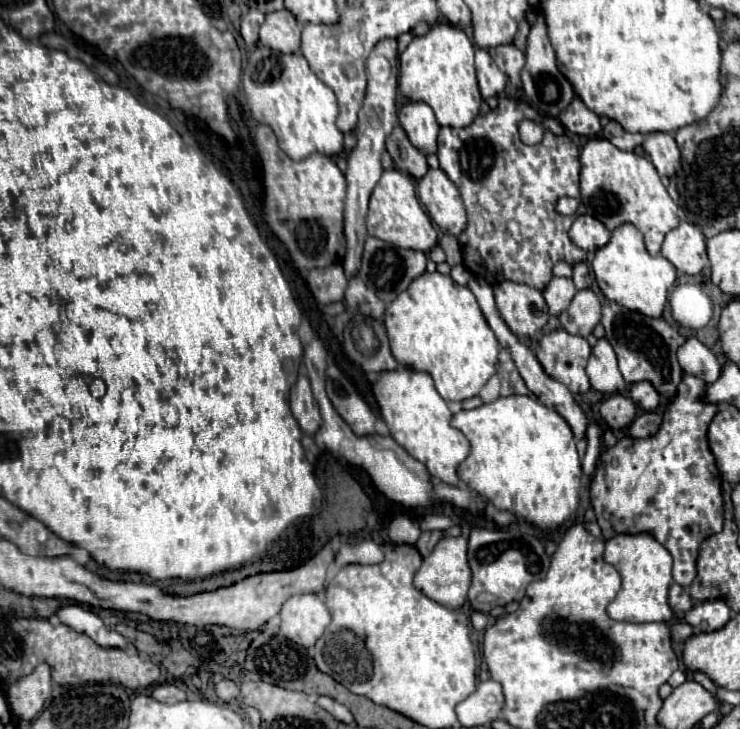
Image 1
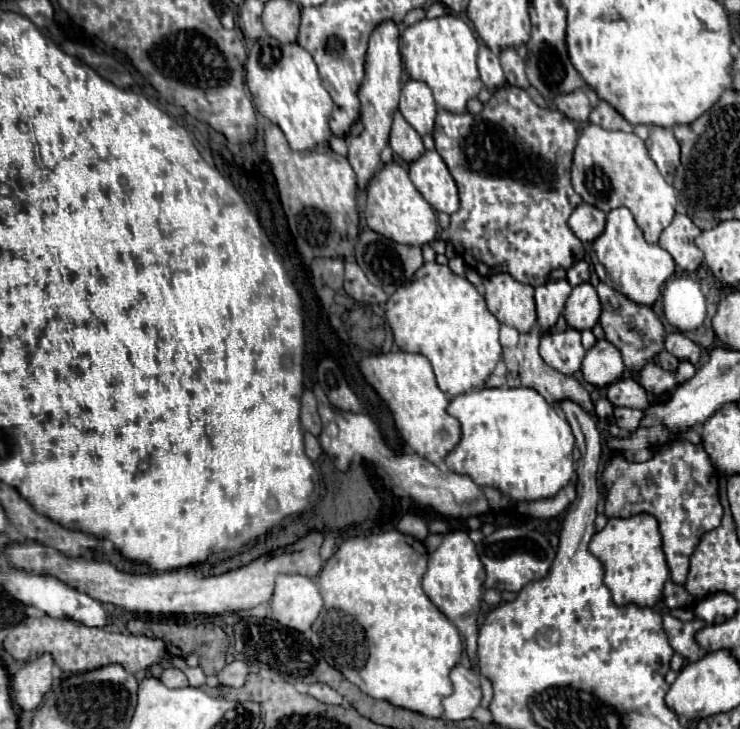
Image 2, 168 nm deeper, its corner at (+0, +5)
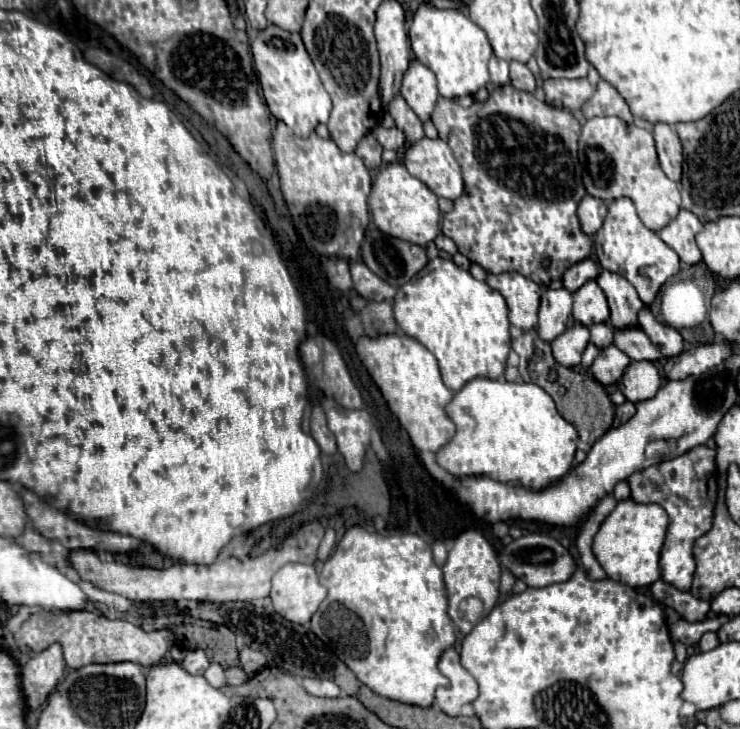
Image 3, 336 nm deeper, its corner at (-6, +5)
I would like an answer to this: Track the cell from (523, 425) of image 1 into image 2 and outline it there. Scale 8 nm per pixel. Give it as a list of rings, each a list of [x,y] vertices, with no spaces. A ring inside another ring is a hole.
[[[481,388],[457,394],[447,412],[461,424],[461,440],[445,458],[451,472],[467,474],[481,486],[495,486],[517,502],[551,498],[573,478],[571,426],[537,390]]]

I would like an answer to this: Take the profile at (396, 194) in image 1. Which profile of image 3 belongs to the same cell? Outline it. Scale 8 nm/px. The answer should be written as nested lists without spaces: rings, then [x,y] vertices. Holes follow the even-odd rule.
[[[391,162],[379,170],[369,194],[369,210],[375,226],[381,232],[393,238],[407,240],[411,244],[425,246],[433,242],[441,232],[441,212],[437,206],[437,196],[421,180],[411,176],[401,162]]]

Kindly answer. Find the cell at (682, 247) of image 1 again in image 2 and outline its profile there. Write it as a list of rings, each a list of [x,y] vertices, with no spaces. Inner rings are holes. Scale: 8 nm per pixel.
[[[675,214],[673,222],[663,230],[659,238],[659,246],[667,250],[675,264],[683,270],[697,270],[703,260],[703,252],[695,246],[695,238],[701,230],[693,224],[687,214]]]

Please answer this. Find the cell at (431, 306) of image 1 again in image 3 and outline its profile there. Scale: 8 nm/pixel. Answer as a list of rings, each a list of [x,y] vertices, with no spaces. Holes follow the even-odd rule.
[[[431,260],[415,282],[407,282],[395,294],[393,312],[397,326],[403,334],[421,342],[429,352],[435,354],[441,376],[447,388],[459,392],[463,384],[473,378],[491,378],[497,380],[503,376],[505,360],[511,350],[511,336],[509,336],[509,320],[507,320],[507,304],[499,292],[487,286],[487,282],[475,280],[467,270],[461,270],[453,264],[453,260]]]

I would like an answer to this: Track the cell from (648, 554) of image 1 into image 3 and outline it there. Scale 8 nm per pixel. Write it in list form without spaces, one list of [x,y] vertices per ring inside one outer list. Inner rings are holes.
[[[631,498],[621,500],[609,518],[601,524],[593,540],[593,554],[611,580],[631,588],[643,588],[661,578],[659,556],[667,532],[667,512],[657,504],[635,504]]]

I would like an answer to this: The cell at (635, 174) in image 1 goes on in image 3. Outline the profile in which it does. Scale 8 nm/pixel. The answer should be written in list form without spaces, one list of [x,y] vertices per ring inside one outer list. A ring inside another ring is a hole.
[[[615,116],[591,118],[581,130],[579,162],[583,166],[583,186],[593,198],[601,198],[605,202],[623,196],[631,198],[641,222],[649,230],[663,230],[679,214],[679,188],[659,168],[653,134],[649,130],[629,126]]]

